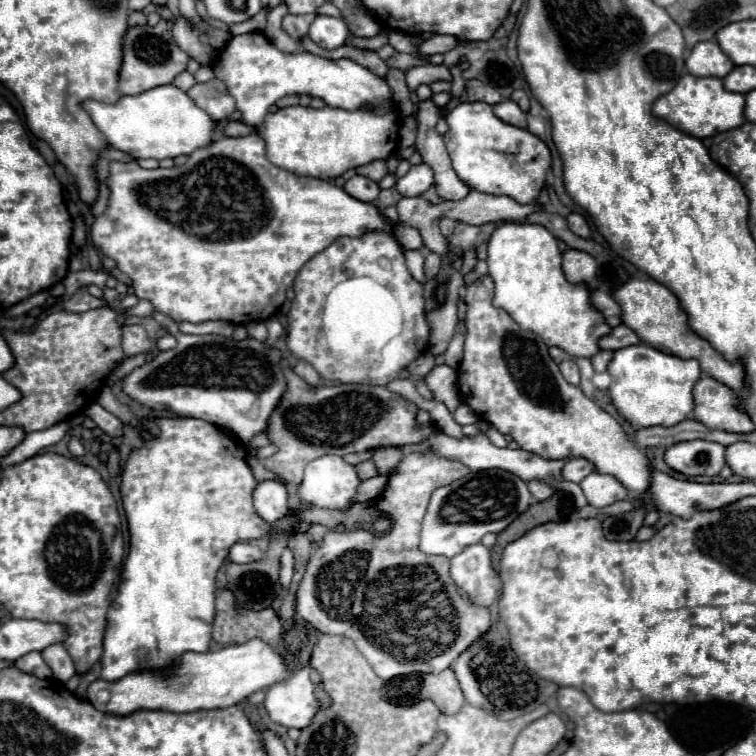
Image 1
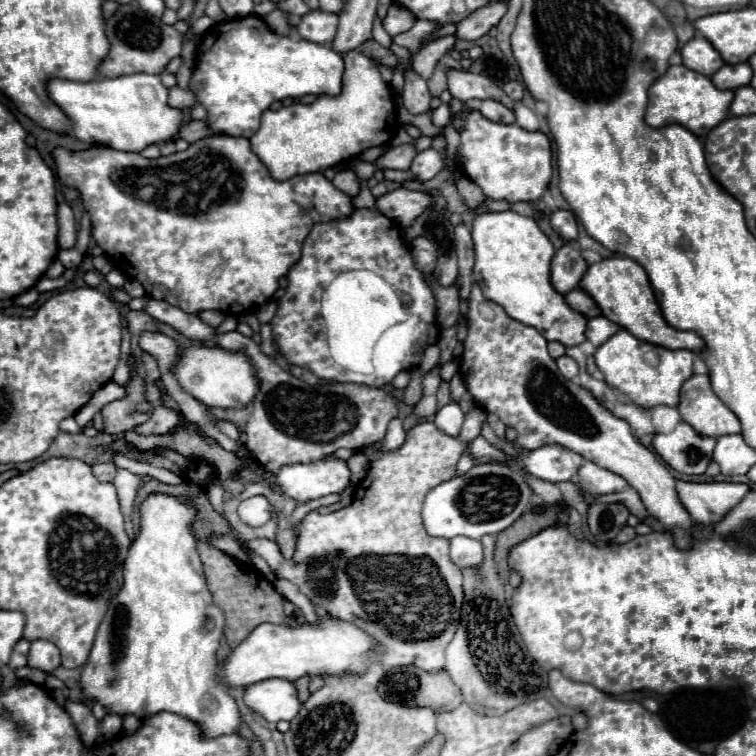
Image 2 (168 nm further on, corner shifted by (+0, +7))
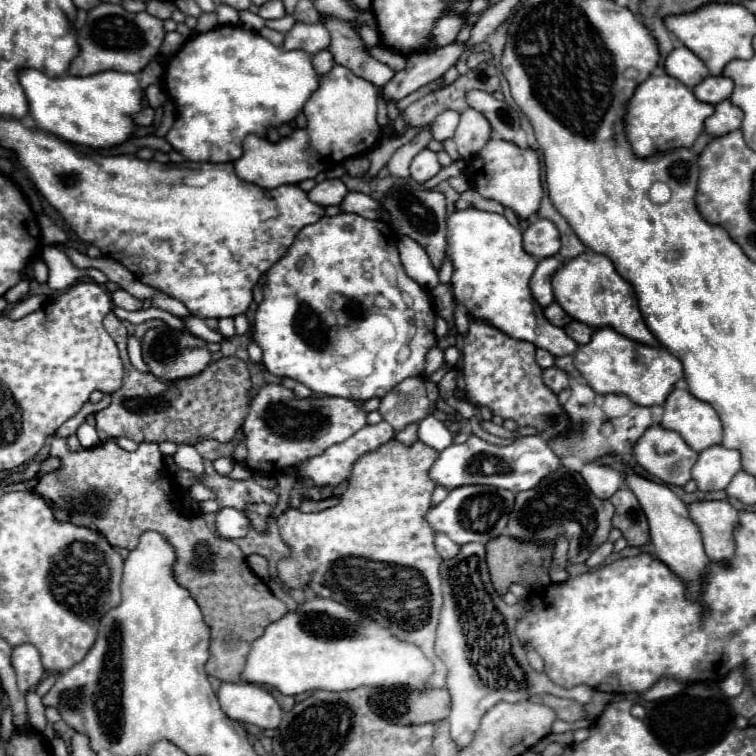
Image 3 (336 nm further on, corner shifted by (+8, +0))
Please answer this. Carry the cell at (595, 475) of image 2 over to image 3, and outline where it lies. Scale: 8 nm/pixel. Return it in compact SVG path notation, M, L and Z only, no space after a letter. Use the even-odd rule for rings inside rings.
M587 463L581 469L581 475L591 493L597 495L599 499L609 499L623 485L621 473L615 467L603 463Z

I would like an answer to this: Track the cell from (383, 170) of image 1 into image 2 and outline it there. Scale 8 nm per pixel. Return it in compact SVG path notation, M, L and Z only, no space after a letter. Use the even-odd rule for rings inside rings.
M395 146L395 148L389 148L377 162L375 166L379 170L387 170L387 168L393 168L393 170L407 170L411 166L411 160L415 158L417 150L413 146Z

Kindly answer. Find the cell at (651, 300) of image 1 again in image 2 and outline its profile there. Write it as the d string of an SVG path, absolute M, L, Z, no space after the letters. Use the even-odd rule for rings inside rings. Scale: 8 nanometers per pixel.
M613 256L607 258L599 264L591 264L587 274L583 276L579 288L587 288L591 296L595 296L595 302L599 304L601 312L605 318L617 322L621 328L629 330L635 338L677 350L677 348L687 348L691 352L701 354L705 350L705 342L701 336L695 332L683 332L673 326L669 326L661 314L661 306L655 298L655 292L651 288L651 282L647 278L647 272L631 258L627 256Z

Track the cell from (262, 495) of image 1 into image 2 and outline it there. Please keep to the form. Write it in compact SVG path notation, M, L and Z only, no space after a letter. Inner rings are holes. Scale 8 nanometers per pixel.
M253 496L239 504L239 516L249 526L263 526L271 518L271 502L265 496Z

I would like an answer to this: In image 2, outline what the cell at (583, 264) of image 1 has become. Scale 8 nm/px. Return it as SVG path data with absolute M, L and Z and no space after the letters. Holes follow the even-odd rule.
M563 244L551 262L551 282L563 294L575 290L585 276L589 264L583 260L581 252L569 244Z

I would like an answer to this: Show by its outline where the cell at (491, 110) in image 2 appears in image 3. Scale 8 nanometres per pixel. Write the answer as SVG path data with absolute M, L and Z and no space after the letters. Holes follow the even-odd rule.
M467 107L465 111L461 111L461 119L459 119L453 139L457 143L459 155L463 159L471 159L491 139L491 125L487 123L483 113Z

